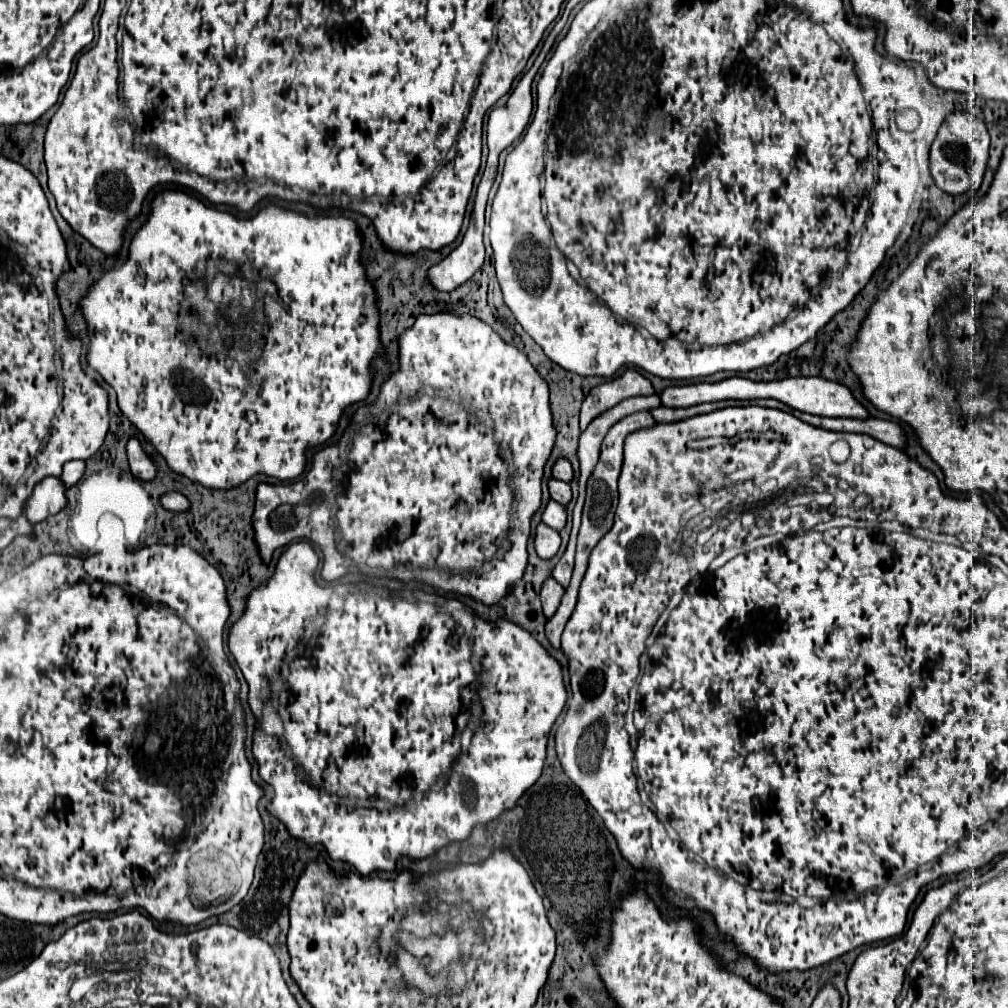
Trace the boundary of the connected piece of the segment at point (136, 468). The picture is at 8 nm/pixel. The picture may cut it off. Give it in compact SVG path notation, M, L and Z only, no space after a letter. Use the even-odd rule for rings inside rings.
M131 438L127 444L127 456L129 456L129 466L133 476L139 480L153 480L157 474L157 464L155 460L141 448L141 442L137 438Z

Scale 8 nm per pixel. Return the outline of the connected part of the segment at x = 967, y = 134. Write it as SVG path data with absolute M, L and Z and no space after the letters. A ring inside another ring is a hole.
M969 112L949 114L931 146L931 174L935 184L947 194L963 194L969 190L979 190L983 174L989 160L989 132L985 124L973 118Z

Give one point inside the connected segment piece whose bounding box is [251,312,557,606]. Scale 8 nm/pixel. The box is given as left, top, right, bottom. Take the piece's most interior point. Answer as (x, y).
(426, 474)

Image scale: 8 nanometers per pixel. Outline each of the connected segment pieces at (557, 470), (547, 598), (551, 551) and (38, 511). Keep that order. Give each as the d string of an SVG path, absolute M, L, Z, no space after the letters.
M561 458L555 462L553 466L553 478L557 480L563 480L563 482L571 482L573 480L573 468L571 468L571 462Z
M547 578L543 588L541 588L541 602L543 602L543 614L545 618L551 618L559 604L561 604L561 598L563 598L563 586L555 580L555 578Z
M539 524L535 534L535 550L539 558L553 558L559 552L559 546L561 546L559 532L545 524Z
M49 476L43 482L37 484L37 490L33 490L33 498L29 498L29 506L25 506L25 516L29 522L37 524L49 518L51 514L61 512L67 506L67 486L61 478Z

